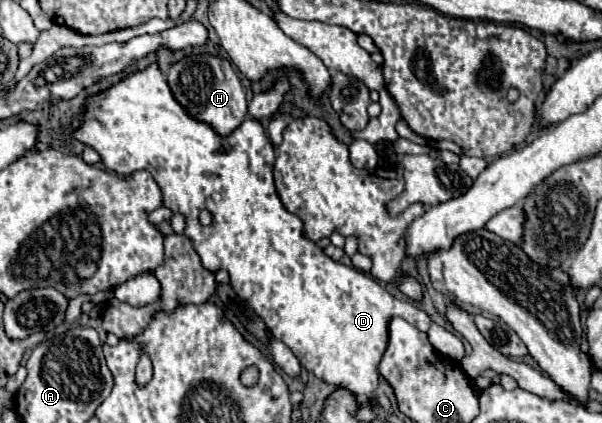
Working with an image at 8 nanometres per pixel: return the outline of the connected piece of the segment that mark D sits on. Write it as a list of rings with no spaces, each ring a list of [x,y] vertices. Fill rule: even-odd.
[[[157,64],[125,78],[103,94],[91,96],[85,106],[85,124],[75,132],[75,138],[95,148],[101,154],[103,164],[121,176],[129,176],[129,170],[151,172],[163,192],[163,206],[187,218],[185,236],[193,242],[203,266],[211,272],[227,270],[235,294],[249,306],[249,310],[265,320],[271,334],[287,344],[297,360],[317,378],[343,386],[357,396],[371,394],[379,386],[379,362],[389,342],[391,318],[401,316],[417,326],[417,330],[429,330],[431,318],[423,308],[391,296],[377,284],[377,280],[331,260],[311,240],[303,238],[303,222],[285,210],[275,190],[275,148],[265,136],[259,120],[247,118],[231,136],[221,138],[211,126],[193,120],[177,104]],[[201,210],[213,214],[211,226],[199,224]]]

